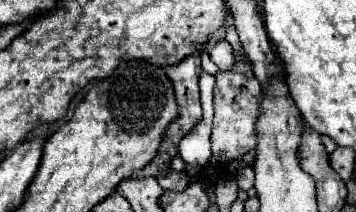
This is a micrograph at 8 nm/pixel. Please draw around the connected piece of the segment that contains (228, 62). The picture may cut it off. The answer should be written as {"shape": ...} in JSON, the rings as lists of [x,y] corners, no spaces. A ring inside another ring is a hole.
{"shape":[[[227,40],[217,42],[211,48],[211,60],[221,68],[221,70],[235,70],[235,56],[233,56],[233,48],[229,46]]]}

